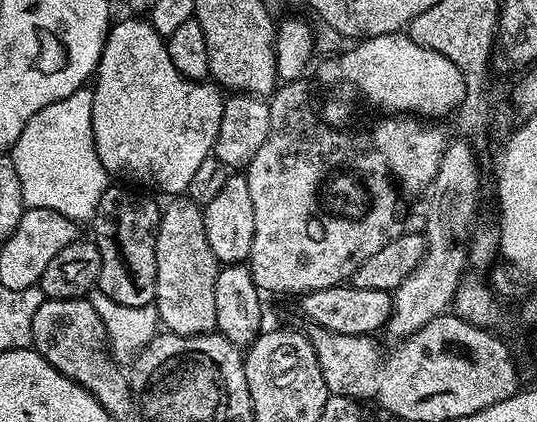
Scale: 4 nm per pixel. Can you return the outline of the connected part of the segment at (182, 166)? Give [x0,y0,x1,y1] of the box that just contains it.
[93,20,225,195]

